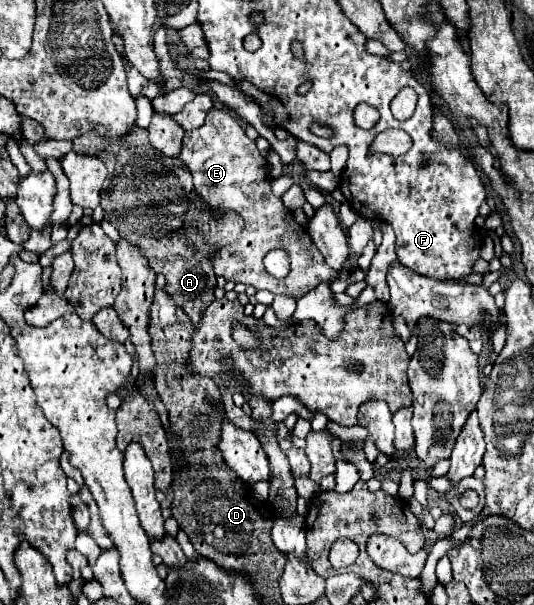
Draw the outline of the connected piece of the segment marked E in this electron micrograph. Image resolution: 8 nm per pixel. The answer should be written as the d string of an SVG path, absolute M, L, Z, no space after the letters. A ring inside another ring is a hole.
M211 108L203 126L185 132L179 158L183 158L183 162L189 166L195 190L211 208L237 210L245 218L245 228L237 244L223 248L211 258L217 276L293 298L303 296L303 292L309 292L321 280L333 282L339 278L339 272L329 268L321 252L311 244L305 226L297 224L293 214L289 216L289 210L285 210L281 198L273 196L267 160L261 156L255 142L247 138L243 126L227 108ZM277 248L285 250L291 260L291 272L283 280L273 278L263 266L267 252Z

